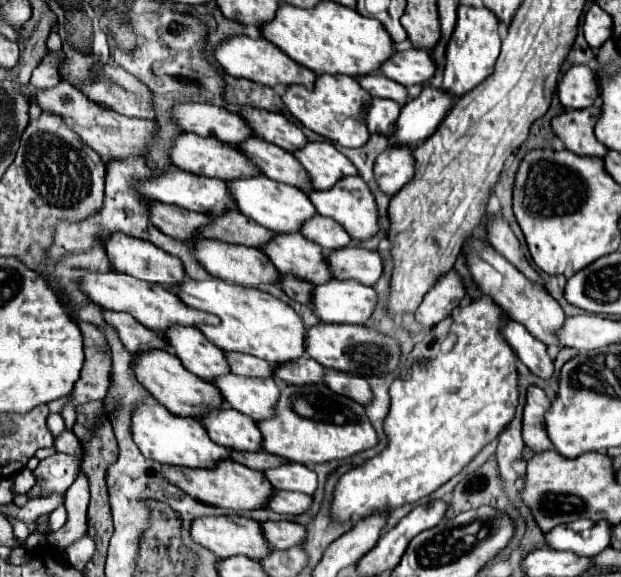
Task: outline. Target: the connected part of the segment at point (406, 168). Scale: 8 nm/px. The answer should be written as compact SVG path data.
M386 148L374 162L374 180L388 196L394 196L412 178L412 174L412 148Z

